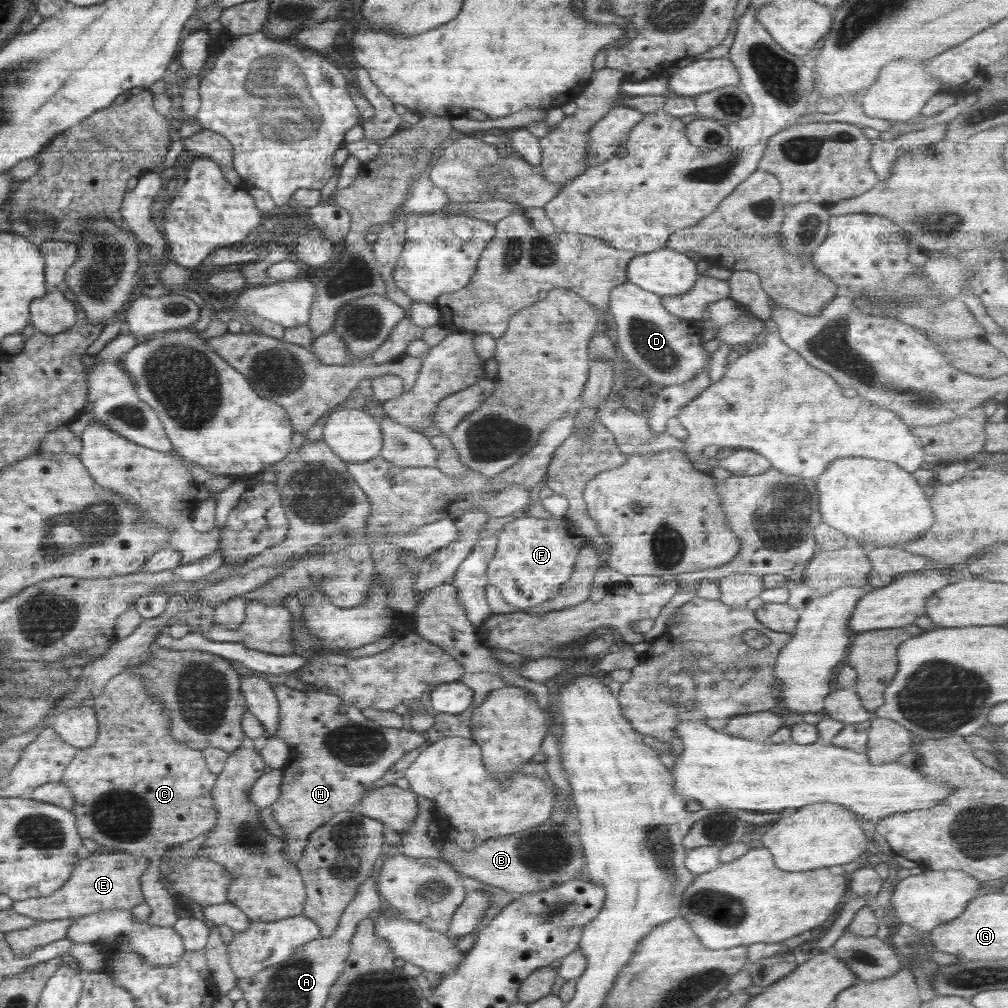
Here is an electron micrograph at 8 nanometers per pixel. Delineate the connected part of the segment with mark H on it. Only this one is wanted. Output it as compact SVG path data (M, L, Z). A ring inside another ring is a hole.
M285 685L273 686L279 703L278 728L274 737L280 738L290 748L280 794L270 806L274 820L280 824L285 835L280 838L287 844L285 855L295 865L303 855L310 833L329 822L336 814L356 809L363 794L372 789L373 782L382 778L386 771L400 760L400 757L424 745L422 733L407 729L385 727L366 718L361 710L346 706L334 694L316 690L298 691Z

